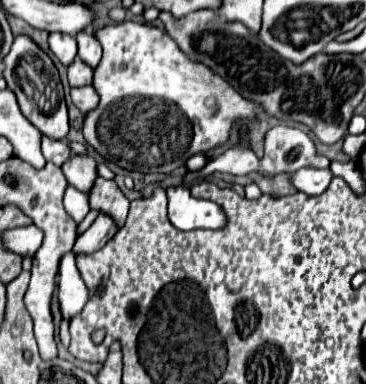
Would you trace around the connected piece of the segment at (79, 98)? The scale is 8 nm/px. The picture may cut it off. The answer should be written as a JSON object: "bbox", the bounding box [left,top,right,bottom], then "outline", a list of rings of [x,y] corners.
{"bbox":[70,86,98,114],"outline":[[[90,86],[70,88],[70,98],[72,98],[72,102],[80,108],[82,114],[86,114],[90,108],[94,108],[94,104],[98,104],[98,94],[96,94],[94,88],[90,88]]]}

